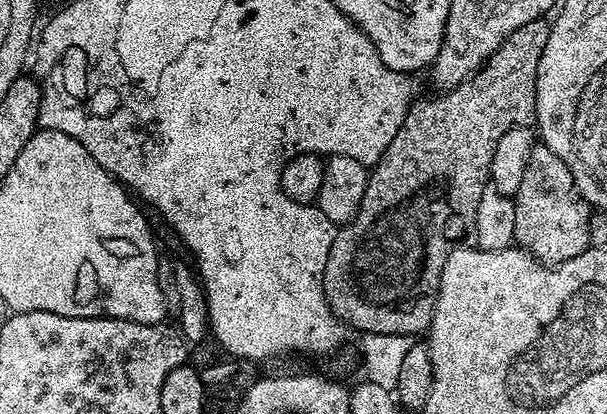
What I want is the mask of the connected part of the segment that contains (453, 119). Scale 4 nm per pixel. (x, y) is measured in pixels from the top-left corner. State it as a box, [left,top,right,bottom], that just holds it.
[323,17,550,337]

